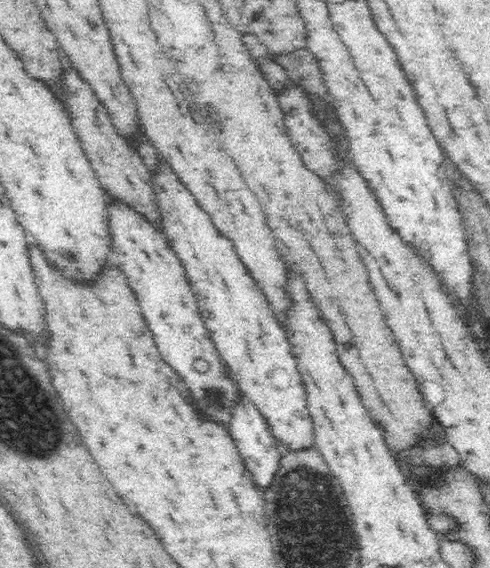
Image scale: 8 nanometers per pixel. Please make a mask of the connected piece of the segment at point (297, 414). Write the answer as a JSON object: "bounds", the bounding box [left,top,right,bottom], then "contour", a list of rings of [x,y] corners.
{"bounds":[152,160,314,446],"contour":[[[166,160],[158,162],[152,182],[162,234],[170,240],[172,250],[182,260],[199,313],[219,358],[237,375],[236,386],[256,404],[256,408],[260,408],[260,412],[264,412],[264,418],[272,424],[272,432],[276,432],[278,440],[284,444],[310,446],[314,436],[304,386],[290,352],[286,332],[278,324],[270,302],[240,262],[232,240],[214,228],[212,218],[198,206],[192,192],[180,182]]]}

